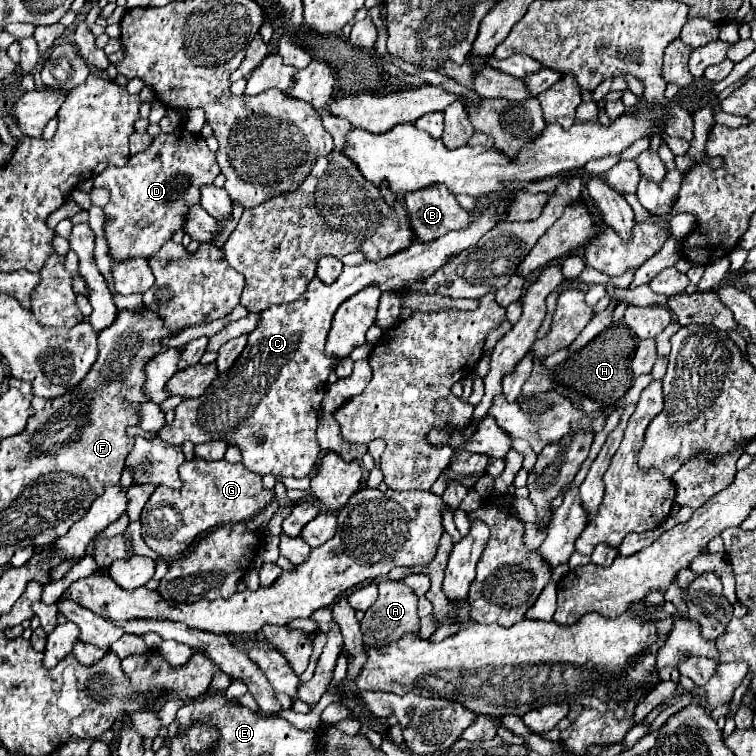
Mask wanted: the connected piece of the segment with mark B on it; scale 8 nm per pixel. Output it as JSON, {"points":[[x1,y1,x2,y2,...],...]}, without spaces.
{"points":[[445,186,405,194,411,228,421,242,431,242,451,230,465,230,471,216,459,206,455,196]]}

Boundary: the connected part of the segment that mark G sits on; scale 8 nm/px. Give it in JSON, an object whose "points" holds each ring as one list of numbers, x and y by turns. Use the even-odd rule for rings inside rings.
{"points":[[191,460,179,468,183,488,171,489,158,485,141,512,141,536,145,544,163,558,175,558,183,554,193,540,213,526,235,524,251,520,267,504,271,504,275,492,263,490,261,476,249,472,243,464,229,464,225,460,205,462]]}

